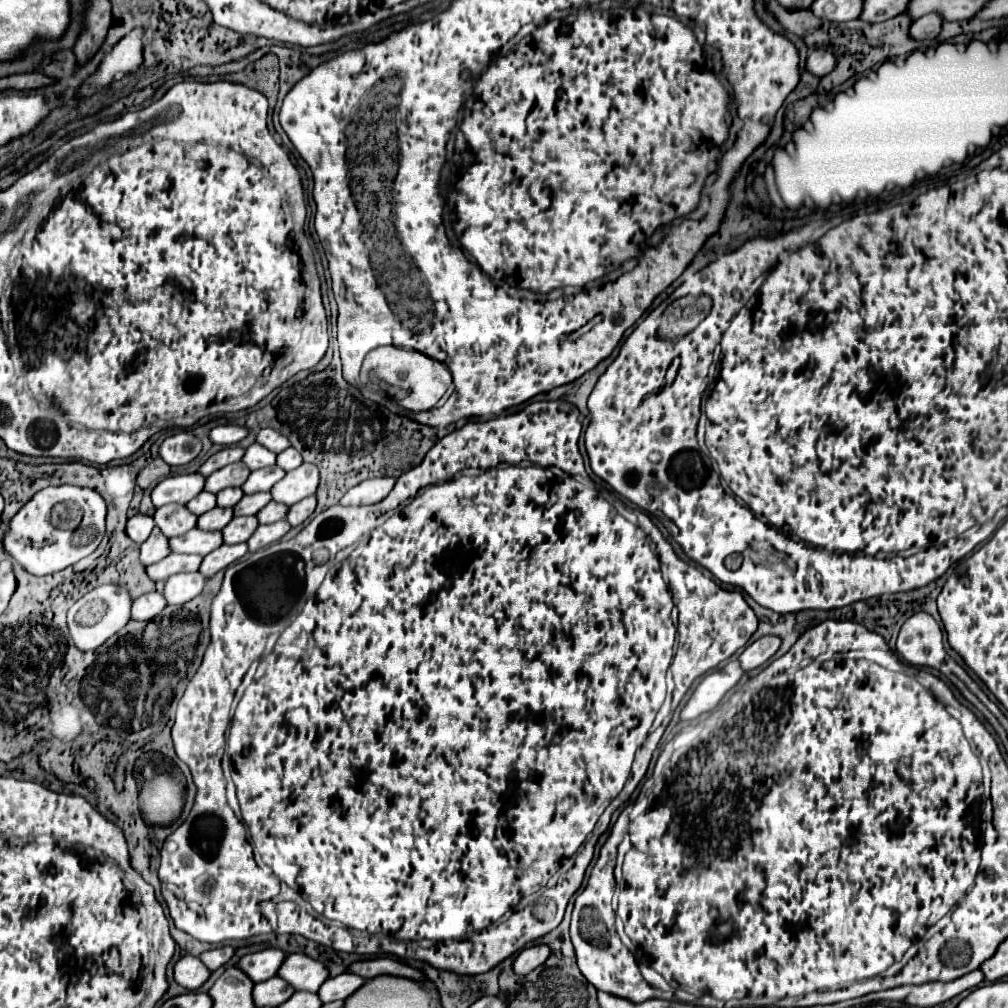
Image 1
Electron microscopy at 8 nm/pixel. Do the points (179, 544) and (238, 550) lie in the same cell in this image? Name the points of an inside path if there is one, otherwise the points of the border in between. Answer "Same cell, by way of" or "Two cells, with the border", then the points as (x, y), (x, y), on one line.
Two cells, with the border (203, 557), (206, 557), (210, 552), (213, 552), (225, 543)

